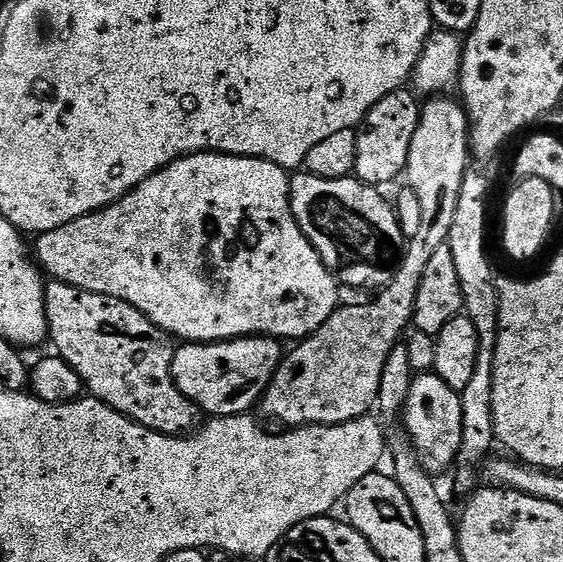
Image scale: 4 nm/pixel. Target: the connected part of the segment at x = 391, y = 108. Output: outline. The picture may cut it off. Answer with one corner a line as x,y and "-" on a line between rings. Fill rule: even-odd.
402,87
393,94
385,94
385,98
381,98
381,102
377,102
373,110
369,110
355,133
357,162
354,175
364,184
384,186
383,184
391,184
398,176
400,179
406,173
409,145
413,142
413,134
417,130
420,107
416,93

